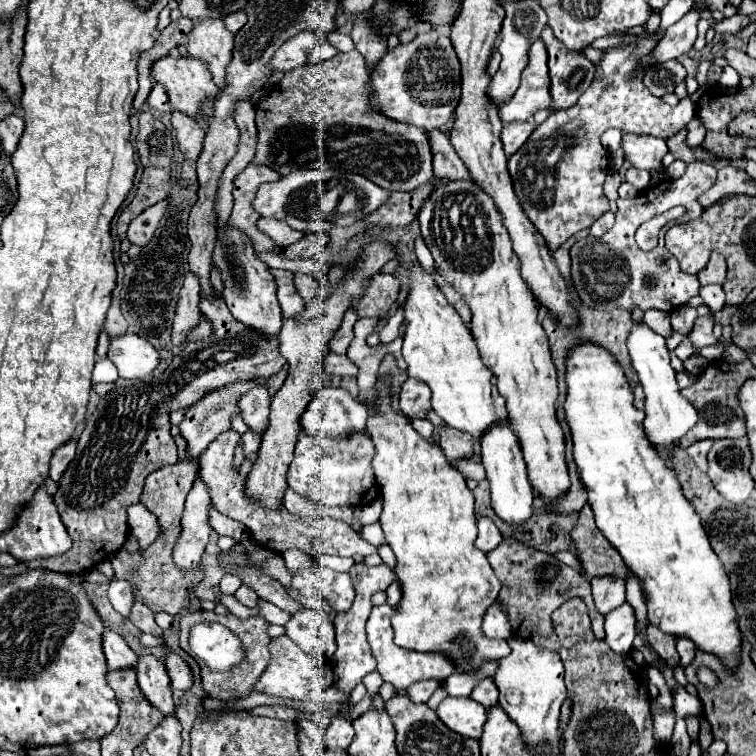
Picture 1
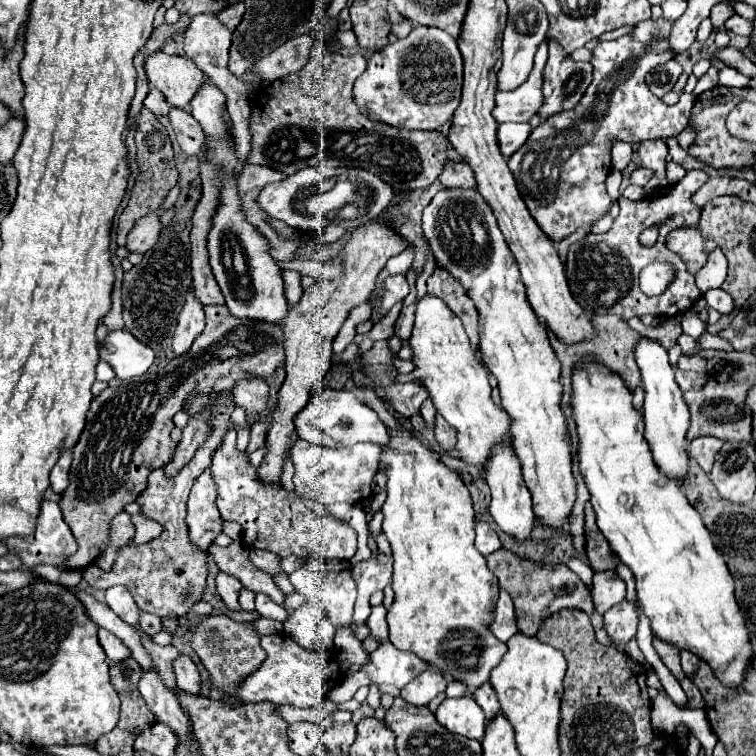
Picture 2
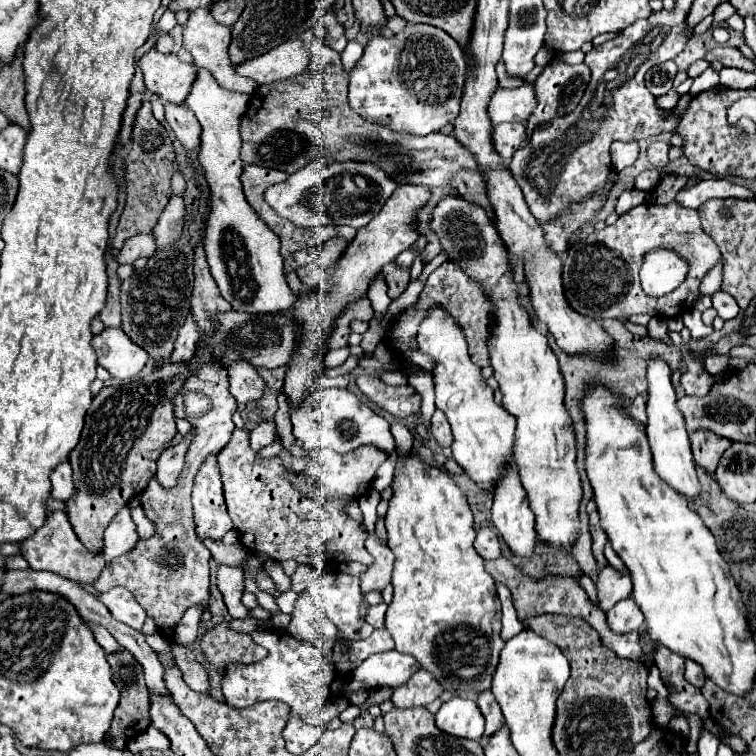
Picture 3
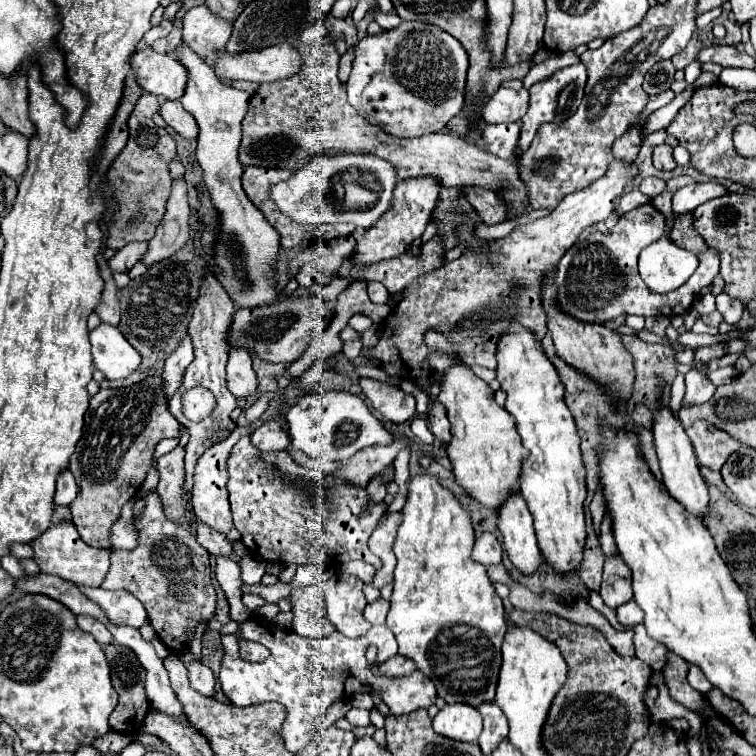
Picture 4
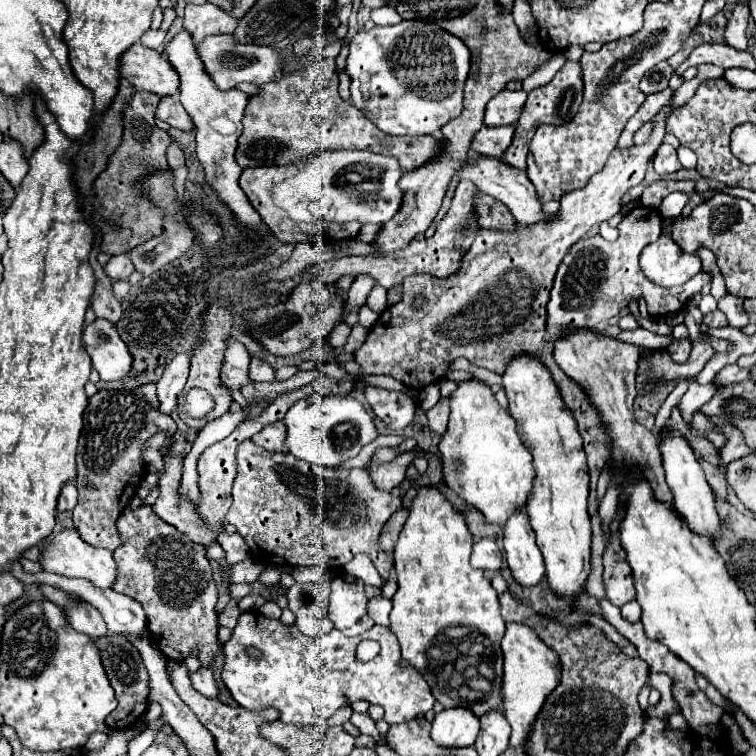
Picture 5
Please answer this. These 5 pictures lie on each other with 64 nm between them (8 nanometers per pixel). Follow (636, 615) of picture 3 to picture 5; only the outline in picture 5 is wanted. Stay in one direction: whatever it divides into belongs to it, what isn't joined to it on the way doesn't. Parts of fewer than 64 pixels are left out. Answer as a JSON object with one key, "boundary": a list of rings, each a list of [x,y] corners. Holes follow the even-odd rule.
{"boundary":[[[636,600],[624,604],[620,610],[622,610],[622,618],[628,620],[628,622],[638,622],[638,620],[640,620],[640,612],[642,612],[642,608],[640,608],[640,604],[638,604]]]}

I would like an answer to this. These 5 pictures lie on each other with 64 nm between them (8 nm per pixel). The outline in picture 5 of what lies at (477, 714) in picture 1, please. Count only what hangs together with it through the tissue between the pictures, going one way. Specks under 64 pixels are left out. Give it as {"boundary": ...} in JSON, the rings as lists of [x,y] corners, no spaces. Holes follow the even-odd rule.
{"boundary":[[[448,708],[436,714],[432,722],[432,738],[440,746],[472,746],[480,732],[480,720],[468,708]]]}

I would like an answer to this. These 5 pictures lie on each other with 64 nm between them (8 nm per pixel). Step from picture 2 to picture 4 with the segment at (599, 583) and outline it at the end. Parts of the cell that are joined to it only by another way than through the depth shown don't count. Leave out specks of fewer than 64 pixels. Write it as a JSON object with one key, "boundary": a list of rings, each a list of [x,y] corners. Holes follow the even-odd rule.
{"boundary":[[[620,556],[606,558],[600,596],[610,608],[618,608],[620,604],[632,600],[632,576]]]}

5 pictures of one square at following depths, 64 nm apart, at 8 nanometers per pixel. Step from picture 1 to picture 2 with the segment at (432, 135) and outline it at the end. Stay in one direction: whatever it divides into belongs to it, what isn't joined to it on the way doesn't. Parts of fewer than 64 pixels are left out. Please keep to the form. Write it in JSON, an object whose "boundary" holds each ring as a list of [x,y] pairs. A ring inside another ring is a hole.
{"boundary":[[[448,160],[448,164],[444,164],[444,172],[438,176],[438,180],[444,186],[452,186],[452,188],[458,188],[458,186],[462,186],[462,188],[476,188],[474,172],[464,162]]]}

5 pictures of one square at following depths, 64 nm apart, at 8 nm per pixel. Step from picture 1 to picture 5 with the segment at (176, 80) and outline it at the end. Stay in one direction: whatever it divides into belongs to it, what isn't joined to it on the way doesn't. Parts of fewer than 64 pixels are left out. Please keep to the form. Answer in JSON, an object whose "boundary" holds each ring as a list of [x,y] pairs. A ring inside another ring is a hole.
{"boundary":[[[134,44],[122,56],[122,78],[128,78],[136,90],[148,90],[158,96],[174,96],[180,90],[180,76],[168,64],[168,58],[152,48]]]}

